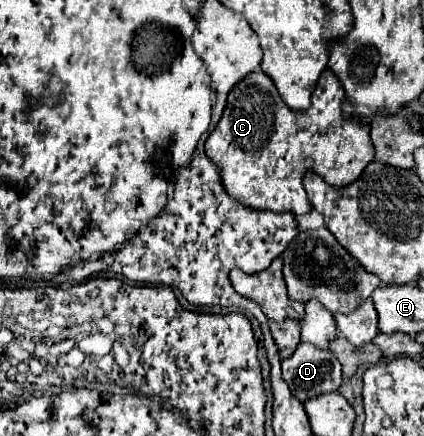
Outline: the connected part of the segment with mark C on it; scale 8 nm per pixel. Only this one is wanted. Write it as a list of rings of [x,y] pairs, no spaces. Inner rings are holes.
[[[256,69],[254,73],[248,73],[244,81],[238,81],[238,85],[234,85],[234,89],[228,93],[224,115],[206,139],[206,155],[218,167],[226,193],[248,209],[292,211],[294,215],[302,215],[310,209],[302,185],[302,177],[306,171],[322,175],[324,181],[332,187],[342,187],[358,179],[362,169],[374,159],[374,145],[370,141],[368,125],[362,125],[362,121],[354,121],[354,117],[342,117],[344,103],[346,93],[342,93],[342,85],[334,77],[332,69],[326,69],[320,75],[318,87],[312,95],[312,107],[304,111],[290,109],[282,101],[274,81],[264,71]]]

